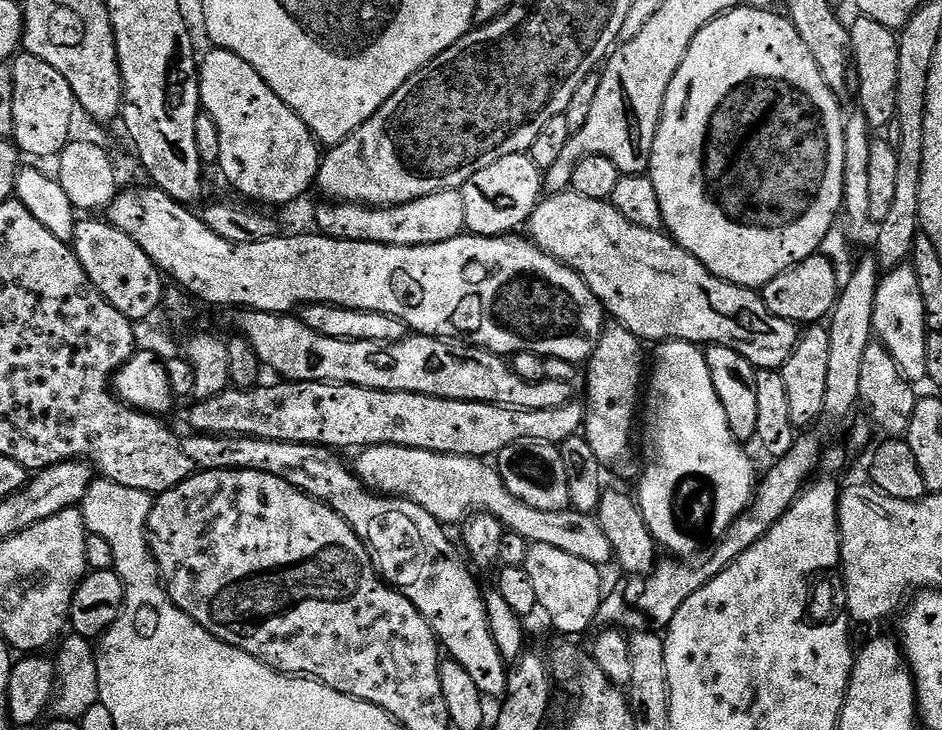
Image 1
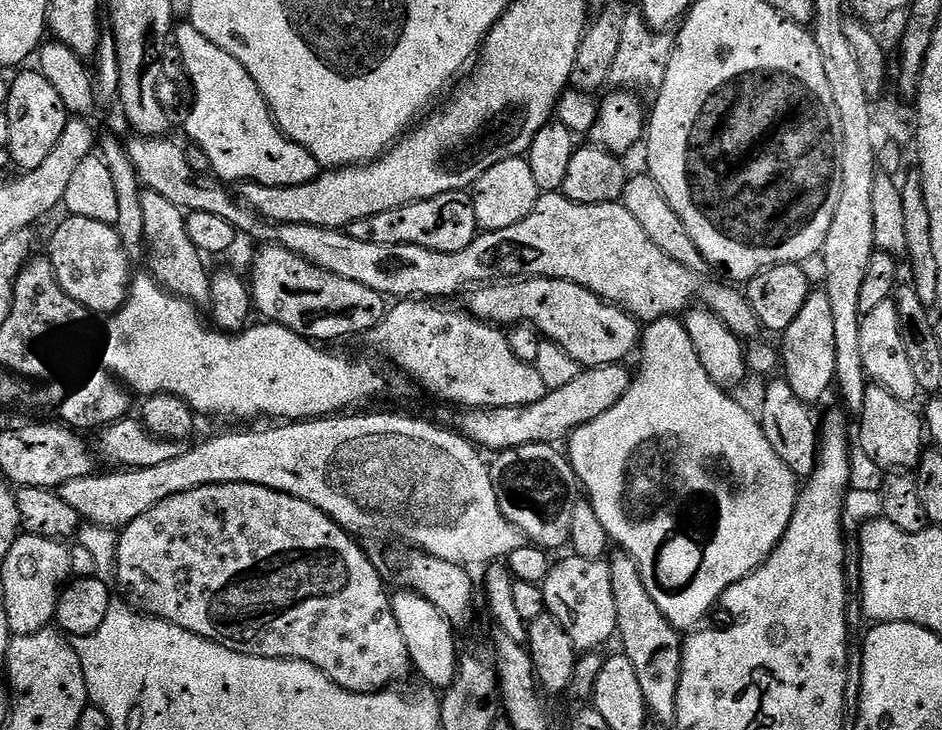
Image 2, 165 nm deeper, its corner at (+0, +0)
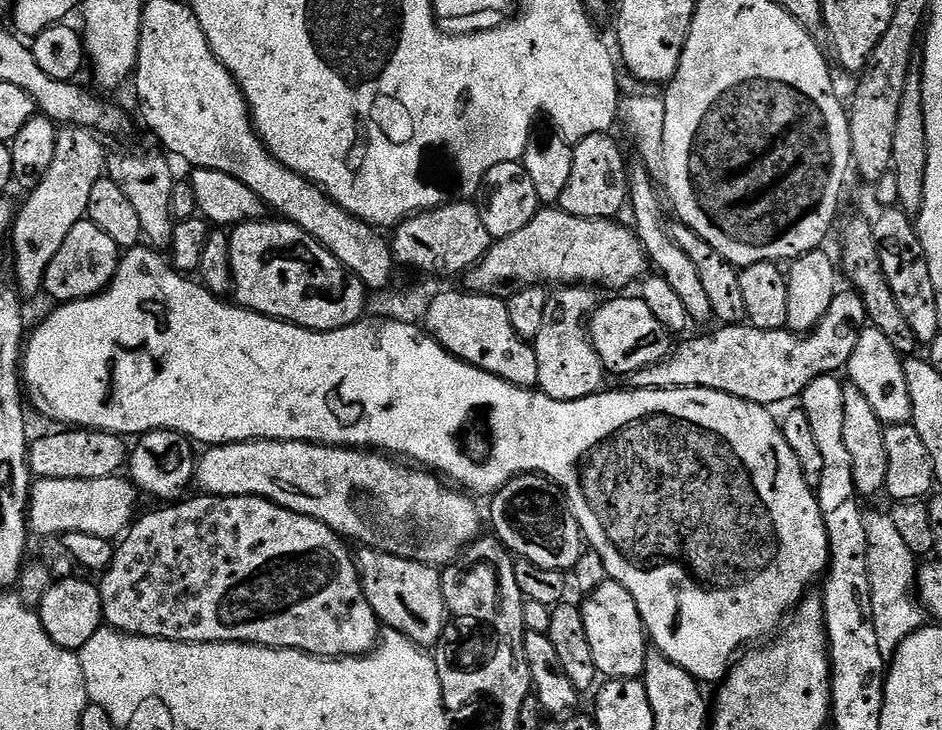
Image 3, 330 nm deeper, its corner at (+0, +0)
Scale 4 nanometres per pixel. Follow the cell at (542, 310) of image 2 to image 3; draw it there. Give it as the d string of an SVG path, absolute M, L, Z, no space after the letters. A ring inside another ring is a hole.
M624 296L621 300L601 303L590 318L590 335L594 350L609 373L617 372L620 378L626 378L631 372L637 372L647 364L666 358L674 347L673 333L665 328L658 318L639 298Z

